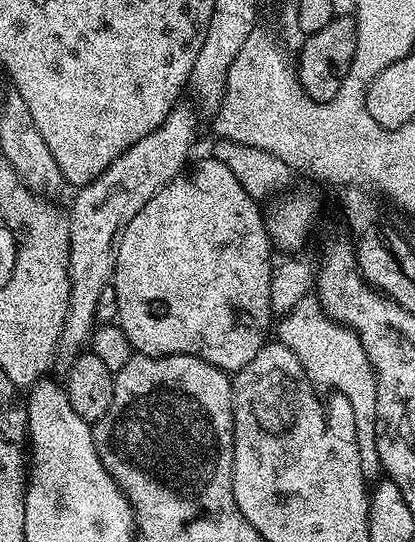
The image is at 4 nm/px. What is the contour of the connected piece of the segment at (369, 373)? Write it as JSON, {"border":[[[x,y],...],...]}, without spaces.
{"border":[[[315,296],[302,299],[293,310],[283,314],[275,326],[274,333],[279,344],[290,347],[302,363],[308,380],[321,390],[335,391],[350,401],[356,420],[356,434],[360,444],[360,462],[365,478],[376,479],[381,476],[380,456],[376,450],[376,412],[378,411],[378,391],[376,376],[370,359],[360,342],[360,336],[346,325],[340,325],[332,317],[324,314]]]}

